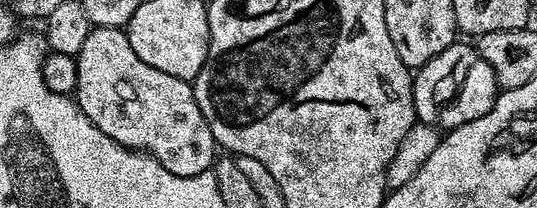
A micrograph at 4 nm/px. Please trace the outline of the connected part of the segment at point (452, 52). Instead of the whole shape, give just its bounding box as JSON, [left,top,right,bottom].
[412,42,498,130]

